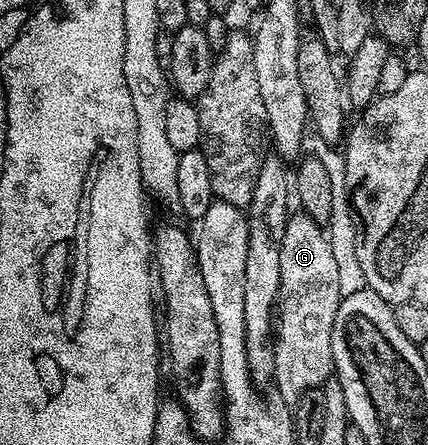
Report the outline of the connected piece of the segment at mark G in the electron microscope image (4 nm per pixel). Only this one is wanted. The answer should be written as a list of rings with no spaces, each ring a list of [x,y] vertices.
[[[302,214],[292,215],[285,226],[285,242],[281,242],[281,290],[277,305],[277,335],[275,341],[275,379],[278,399],[288,406],[299,403],[309,390],[322,388],[333,375],[333,318],[337,318],[340,302],[337,286],[337,265],[324,225]]]

